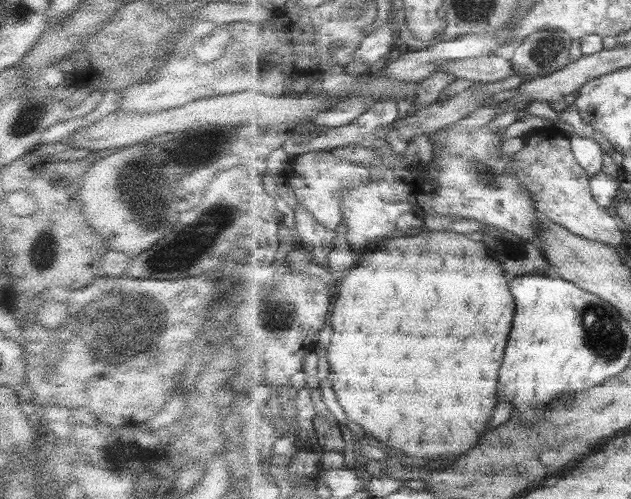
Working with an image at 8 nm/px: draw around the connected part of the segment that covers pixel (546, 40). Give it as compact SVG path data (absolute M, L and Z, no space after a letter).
M559 29L540 31L526 38L512 57L518 75L534 79L564 69L570 63L572 40L567 31Z

